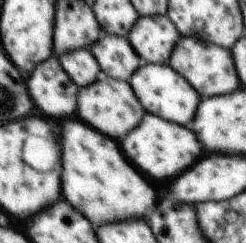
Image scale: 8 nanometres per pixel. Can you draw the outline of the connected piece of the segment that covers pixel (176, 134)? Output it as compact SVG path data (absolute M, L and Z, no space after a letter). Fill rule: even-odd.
M146 112L141 123L129 131L121 141L121 149L130 163L133 163L143 175L153 179L173 179L193 167L203 155L203 145L187 127L167 121L159 116Z

